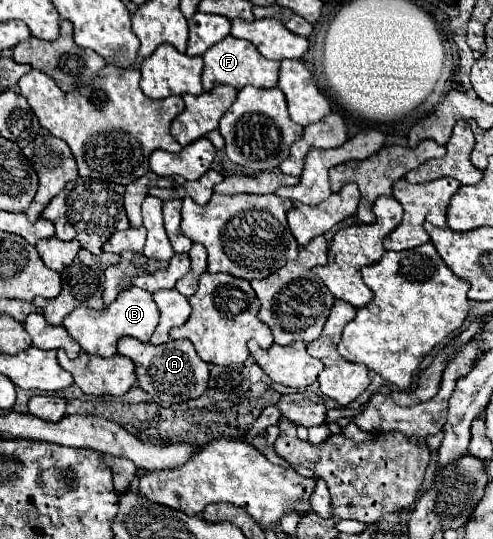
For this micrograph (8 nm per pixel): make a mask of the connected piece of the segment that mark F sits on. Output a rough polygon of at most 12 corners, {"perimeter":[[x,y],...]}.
{"perimeter":[[227,36],[205,54],[203,90],[277,86],[279,62]]}

